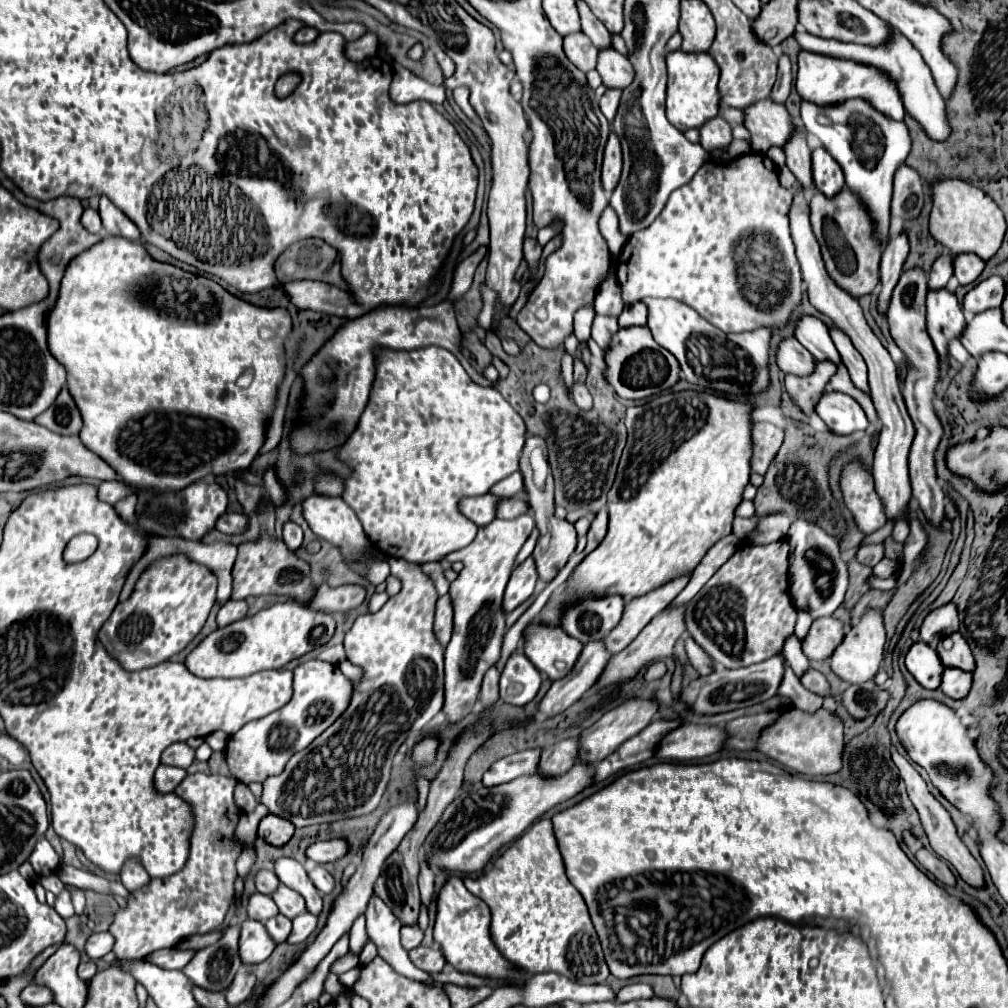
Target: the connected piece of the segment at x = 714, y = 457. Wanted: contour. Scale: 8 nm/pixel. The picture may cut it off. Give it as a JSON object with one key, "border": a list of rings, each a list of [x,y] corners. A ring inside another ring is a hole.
{"border":[[[700,390],[660,394],[648,404],[628,408],[628,442],[620,458],[616,480],[608,492],[608,534],[602,544],[574,570],[564,592],[548,600],[538,620],[558,626],[562,606],[566,606],[566,602],[574,602],[574,598],[604,592],[622,594],[630,600],[638,594],[648,594],[654,586],[662,586],[662,582],[668,582],[674,574],[694,570],[706,550],[732,532],[734,510],[742,502],[742,492],[752,474],[752,412],[754,404],[750,402],[728,400]]]}

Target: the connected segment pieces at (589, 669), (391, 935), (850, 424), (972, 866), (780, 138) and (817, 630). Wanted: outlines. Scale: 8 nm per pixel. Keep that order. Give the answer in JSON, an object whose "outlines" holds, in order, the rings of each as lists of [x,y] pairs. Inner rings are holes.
{"outlines":[[[[604,640],[584,644],[584,650],[570,674],[566,674],[564,678],[556,680],[554,686],[550,686],[540,710],[546,716],[554,716],[578,702],[586,692],[590,692],[596,686],[612,656],[614,654],[606,650]]],[[[372,896],[368,908],[366,908],[366,930],[368,930],[368,938],[378,946],[378,954],[390,962],[390,966],[394,966],[394,970],[400,970],[400,974],[414,978],[418,982],[432,982],[432,978],[416,968],[410,958],[408,952],[404,950],[400,942],[400,926],[402,922],[398,922],[398,918],[392,914],[392,910],[376,896]]],[[[842,392],[824,394],[816,404],[816,414],[834,434],[854,434],[868,428],[868,418],[862,406]]],[[[892,752],[892,758],[894,758],[894,764],[896,764],[898,770],[900,770],[900,776],[904,778],[904,782],[906,782],[906,786],[908,786],[908,796],[910,796],[912,804],[916,806],[916,810],[918,810],[918,814],[920,814],[920,820],[922,820],[922,826],[924,826],[924,830],[926,830],[926,834],[928,834],[928,840],[930,840],[932,850],[934,850],[938,856],[942,856],[946,862],[950,862],[950,864],[956,868],[956,872],[960,874],[960,878],[962,878],[964,882],[968,882],[968,884],[974,886],[974,888],[984,888],[984,870],[982,870],[980,864],[974,860],[974,856],[972,856],[970,850],[964,846],[964,842],[958,838],[956,826],[954,826],[952,818],[950,818],[950,814],[948,814],[948,812],[944,810],[944,806],[928,792],[926,782],[922,780],[922,776],[916,772],[916,768],[914,768],[902,754]]],[[[762,98],[744,110],[744,126],[752,136],[752,152],[766,154],[770,146],[782,146],[794,130],[794,122],[784,104],[774,102],[772,98]]],[[[832,616],[818,618],[818,622],[812,622],[810,634],[806,636],[806,642],[802,642],[802,648],[810,660],[826,660],[842,644],[844,636],[846,630],[842,620]]]]}

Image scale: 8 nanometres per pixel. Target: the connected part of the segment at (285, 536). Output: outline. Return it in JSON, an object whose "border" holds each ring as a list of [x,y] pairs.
{"border":[[[286,522],[282,528],[282,540],[290,552],[296,552],[302,546],[302,528],[294,522]]]}

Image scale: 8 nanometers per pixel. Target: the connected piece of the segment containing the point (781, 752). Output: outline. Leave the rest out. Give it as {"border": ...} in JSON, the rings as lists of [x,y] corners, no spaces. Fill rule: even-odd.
{"border":[[[782,710],[782,718],[774,726],[762,732],[758,740],[758,750],[806,776],[836,774],[842,770],[842,752],[844,752],[842,720],[826,710],[820,710],[816,714],[804,714],[800,710],[790,710],[790,712]],[[792,716],[798,716],[798,718],[792,718]]]}

